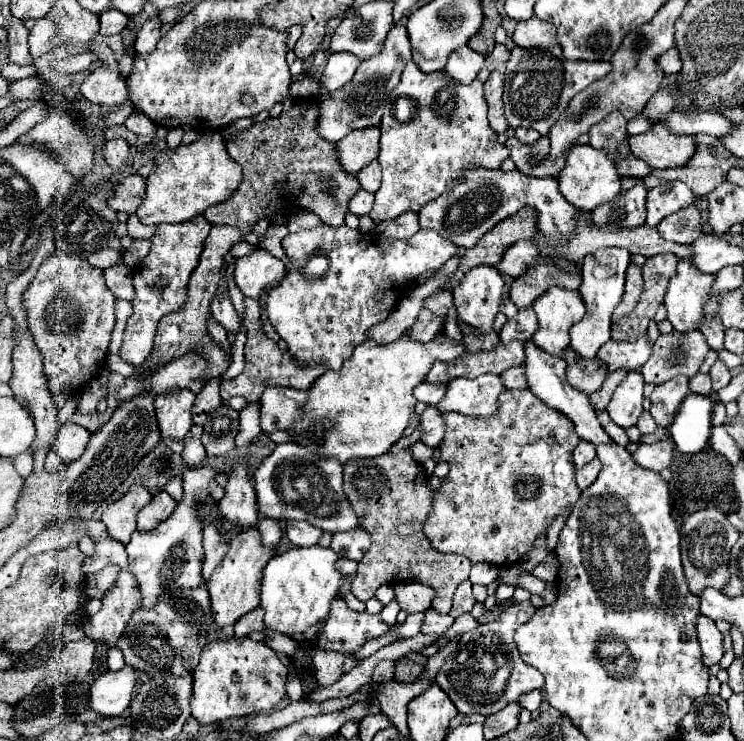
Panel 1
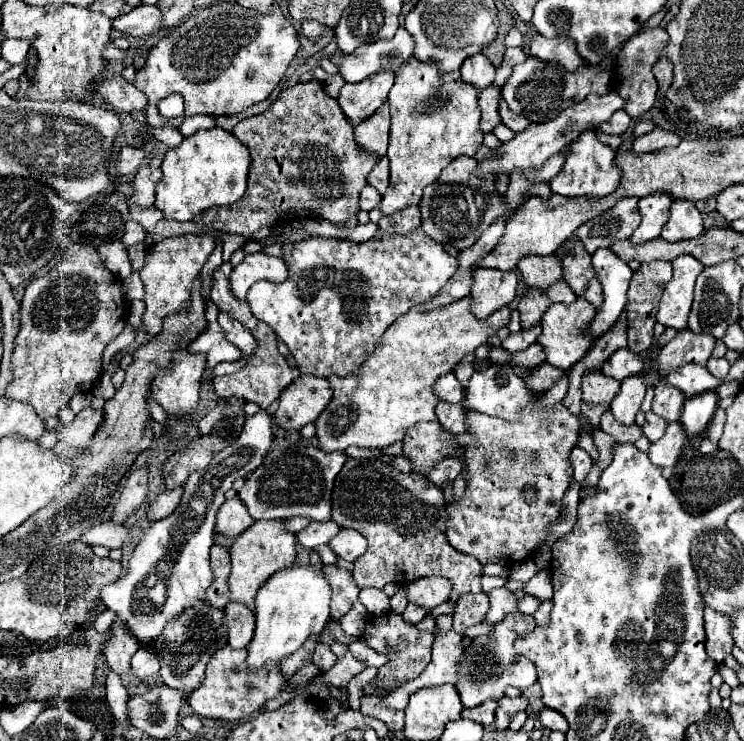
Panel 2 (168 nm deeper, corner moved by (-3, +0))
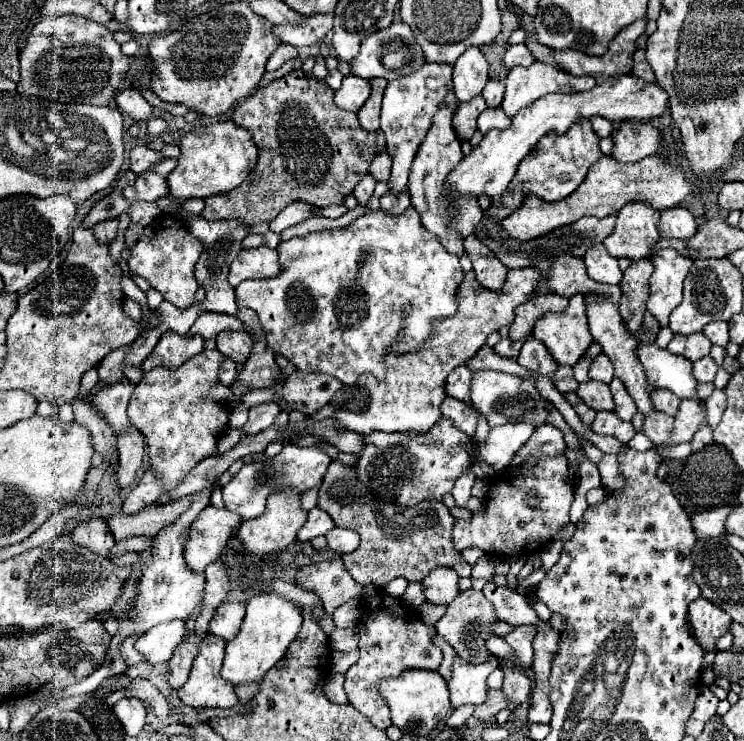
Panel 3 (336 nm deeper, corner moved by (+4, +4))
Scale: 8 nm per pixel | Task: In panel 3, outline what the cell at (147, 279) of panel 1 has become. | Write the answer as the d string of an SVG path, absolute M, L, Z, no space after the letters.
M163 217L162 224L155 229L145 228L139 241L131 247L127 265L133 275L147 279L151 287L163 295L165 301L171 301L179 309L187 309L195 303L195 291L199 285L195 281L193 269L203 247L201 247L201 241L193 237L177 217Z

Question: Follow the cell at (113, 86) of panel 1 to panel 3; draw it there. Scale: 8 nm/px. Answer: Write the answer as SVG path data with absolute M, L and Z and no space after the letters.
M137 89L119 91L115 103L123 113L133 117L133 121L147 121L153 113L153 107L143 99L143 95Z

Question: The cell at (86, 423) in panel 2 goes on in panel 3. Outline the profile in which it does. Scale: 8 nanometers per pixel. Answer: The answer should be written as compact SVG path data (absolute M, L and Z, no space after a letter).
M123 377L119 383L109 385L105 389L101 389L99 393L95 393L95 397L91 399L93 407L107 419L107 423L113 427L115 435L121 433L121 429L129 427L131 421L127 417L127 405L133 393L133 383Z

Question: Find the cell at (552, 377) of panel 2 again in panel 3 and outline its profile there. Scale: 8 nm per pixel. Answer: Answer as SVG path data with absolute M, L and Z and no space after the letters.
M559 365L557 373L555 373L555 387L561 391L561 393L567 393L567 391L575 391L579 387L579 383L575 381L573 377L573 369L569 365Z

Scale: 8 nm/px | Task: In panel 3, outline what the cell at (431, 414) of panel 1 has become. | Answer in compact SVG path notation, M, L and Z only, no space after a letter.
M447 397L441 405L441 411L463 433L467 433L469 437L475 435L475 427L477 427L477 421L479 421L479 411L477 409L473 409L471 405L467 405L467 403L463 403L455 397Z

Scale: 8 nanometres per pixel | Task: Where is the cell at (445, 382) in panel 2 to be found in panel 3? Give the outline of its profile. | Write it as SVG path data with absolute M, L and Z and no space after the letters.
M459 365L457 369L451 371L451 375L447 377L447 395L467 401L471 399L471 381L473 381L475 371L471 371L467 365Z

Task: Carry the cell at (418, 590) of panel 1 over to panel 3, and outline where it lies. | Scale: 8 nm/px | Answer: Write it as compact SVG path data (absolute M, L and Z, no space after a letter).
M437 567L435 571L431 571L423 579L423 585L429 603L449 605L459 595L459 575L449 567Z

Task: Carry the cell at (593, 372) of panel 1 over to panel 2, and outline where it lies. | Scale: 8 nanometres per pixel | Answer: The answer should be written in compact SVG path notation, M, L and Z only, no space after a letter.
M586 371L582 375L582 399L590 403L610 403L618 393L620 383L612 377L606 377L600 371Z

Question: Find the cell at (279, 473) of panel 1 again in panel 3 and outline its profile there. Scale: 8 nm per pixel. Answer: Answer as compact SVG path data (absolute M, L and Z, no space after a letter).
M285 443L281 453L275 455L273 459L265 457L263 461L251 461L241 467L241 471L229 481L229 485L223 487L225 507L229 511L241 515L243 519L255 519L255 517L263 515L265 501L271 491L275 491L277 487L281 487L281 489L297 487L299 493L303 493L305 489L311 489L321 483L323 473L327 471L329 463L331 463L331 457L325 451L321 451L319 447L299 447L295 443Z

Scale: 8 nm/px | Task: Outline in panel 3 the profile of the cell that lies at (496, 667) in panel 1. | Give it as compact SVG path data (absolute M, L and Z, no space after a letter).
M521 625L521 627L515 627L509 635L503 637L515 649L515 653L517 653L515 665L521 667L521 669L531 669L531 661L533 661L531 643L535 639L535 633L537 633L537 627Z

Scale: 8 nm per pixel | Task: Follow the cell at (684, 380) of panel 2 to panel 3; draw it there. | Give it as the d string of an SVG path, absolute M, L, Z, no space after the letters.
M639 343L635 353L651 387L667 389L681 399L697 399L697 381L691 377L691 363L687 359L673 355L667 349L659 349L655 343Z

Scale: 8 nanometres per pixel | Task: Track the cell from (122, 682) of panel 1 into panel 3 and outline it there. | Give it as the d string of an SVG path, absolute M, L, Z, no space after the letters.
M169 621L169 623L161 623L155 625L153 629L149 629L139 641L137 641L137 651L145 655L147 661L151 663L163 663L169 661L175 647L183 641L183 637L187 635L187 627L185 621Z

